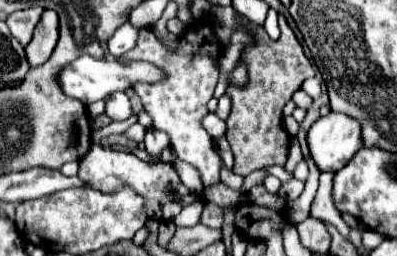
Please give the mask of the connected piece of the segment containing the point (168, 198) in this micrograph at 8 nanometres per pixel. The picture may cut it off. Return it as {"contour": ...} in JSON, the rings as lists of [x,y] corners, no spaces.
{"contour":[[[92,145],[90,151],[86,153],[86,157],[82,157],[78,177],[84,181],[86,187],[102,191],[102,193],[116,193],[122,187],[132,187],[144,199],[146,217],[158,219],[158,221],[162,221],[162,217],[164,217],[164,221],[174,219],[184,205],[200,199],[194,191],[190,191],[188,187],[182,185],[172,163],[150,165],[150,163],[144,163],[138,157],[130,155],[130,153],[110,151],[110,149],[104,149],[100,145]]]}

